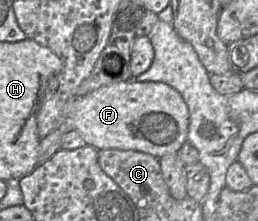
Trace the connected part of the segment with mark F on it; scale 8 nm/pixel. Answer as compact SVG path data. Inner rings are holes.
M134 79L102 86L84 96L74 96L65 105L65 120L77 130L87 145L98 150L134 150L157 159L180 150L187 141L189 112L181 94L163 82L137 82Z

